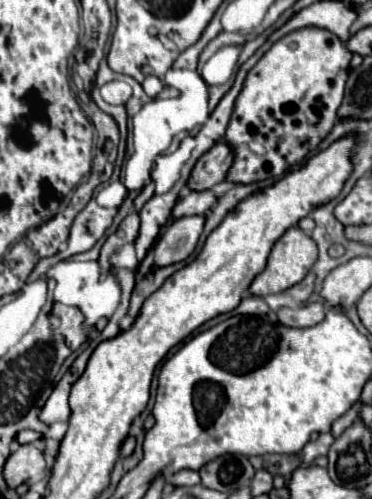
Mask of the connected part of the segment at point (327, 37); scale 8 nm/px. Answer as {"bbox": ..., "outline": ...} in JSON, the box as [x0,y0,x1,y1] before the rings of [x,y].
{"bbox":[225,26,353,184],"outline":[[[319,26],[293,30],[265,52],[265,56],[247,74],[239,102],[235,102],[235,114],[227,126],[225,140],[235,150],[235,162],[227,174],[229,182],[249,184],[267,178],[279,178],[291,166],[301,162],[311,150],[315,150],[321,140],[325,140],[337,120],[337,108],[343,100],[351,56],[353,54],[345,48],[339,36]]]}

